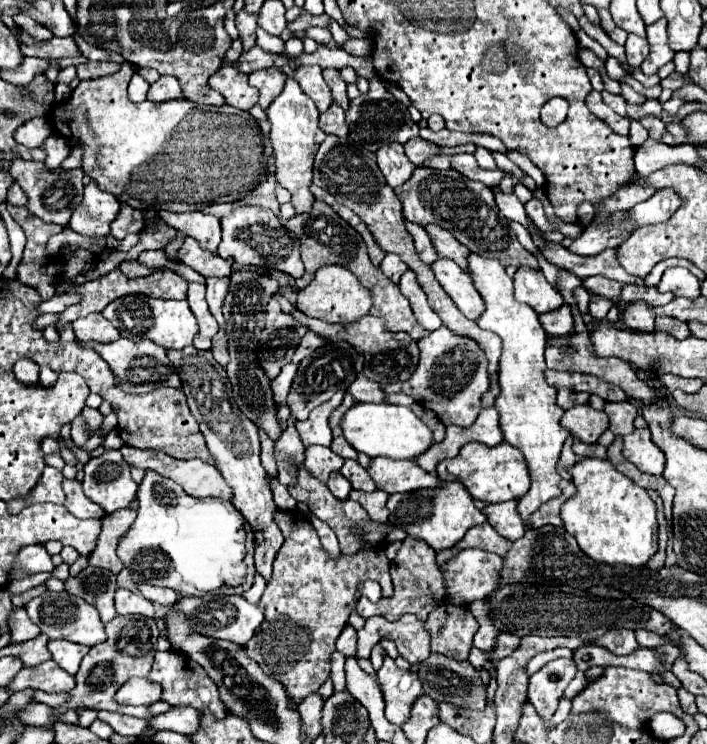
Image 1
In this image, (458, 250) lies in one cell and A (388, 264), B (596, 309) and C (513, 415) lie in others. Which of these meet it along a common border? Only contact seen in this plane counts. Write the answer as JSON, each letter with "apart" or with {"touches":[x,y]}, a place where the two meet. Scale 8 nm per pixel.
{"A":"apart","B":"apart","C":{"touches":[468,263]}}

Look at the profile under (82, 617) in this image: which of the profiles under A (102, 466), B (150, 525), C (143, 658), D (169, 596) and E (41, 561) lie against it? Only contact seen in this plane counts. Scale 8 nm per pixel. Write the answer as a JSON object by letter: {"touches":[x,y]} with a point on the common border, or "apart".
{"A":"apart","B":"apart","C":{"touches":[101,642]},"D":"apart","E":"apart"}

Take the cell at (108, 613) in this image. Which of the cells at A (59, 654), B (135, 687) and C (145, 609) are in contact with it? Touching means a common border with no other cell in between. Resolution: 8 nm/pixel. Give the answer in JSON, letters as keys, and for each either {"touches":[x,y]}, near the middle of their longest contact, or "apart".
{"A":"apart","B":"apart","C":{"touches":[114,601]}}

